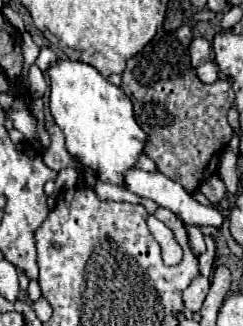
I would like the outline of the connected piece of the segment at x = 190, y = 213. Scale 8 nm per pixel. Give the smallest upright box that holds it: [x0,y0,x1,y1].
[123,168,221,228]

